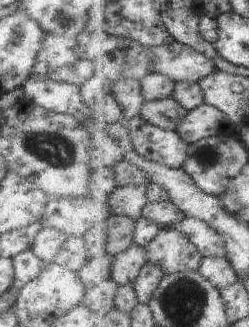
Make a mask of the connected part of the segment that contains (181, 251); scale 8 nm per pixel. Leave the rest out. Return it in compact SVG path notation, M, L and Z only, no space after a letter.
M163 228L147 251L150 261L160 265L167 274L199 271L205 259L201 249L177 228Z

